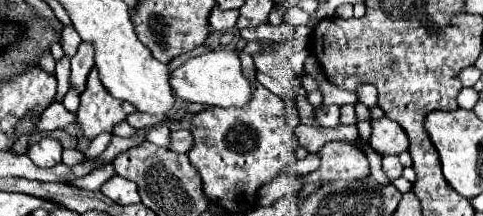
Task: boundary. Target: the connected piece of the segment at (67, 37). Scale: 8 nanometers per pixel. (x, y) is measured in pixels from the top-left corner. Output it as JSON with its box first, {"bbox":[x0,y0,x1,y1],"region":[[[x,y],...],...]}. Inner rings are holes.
{"bbox":[61,27,81,59],"region":[[[65,27],[63,29],[63,33],[61,33],[61,47],[63,47],[63,51],[67,53],[67,57],[71,59],[75,53],[77,53],[77,47],[79,47],[79,43],[81,43],[81,37],[73,31],[73,27]]]}

